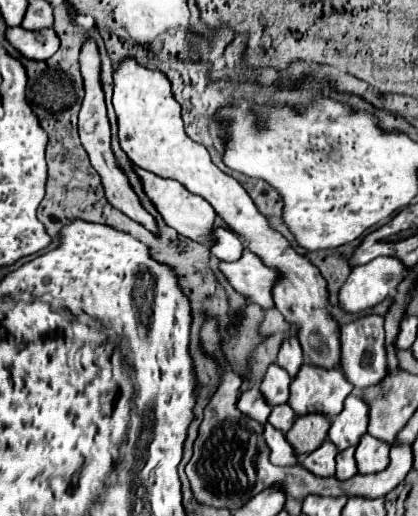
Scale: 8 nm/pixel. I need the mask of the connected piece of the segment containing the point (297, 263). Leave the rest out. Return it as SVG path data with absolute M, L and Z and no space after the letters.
M125 59L113 73L115 79L115 91L113 91L113 107L117 113L117 123L119 123L119 145L121 149L127 153L127 157L141 169L147 169L159 177L167 177L167 179L175 179L179 181L185 189L189 189L191 193L201 195L207 203L211 203L211 207L215 209L215 213L227 223L227 227L241 235L241 239L245 241L243 247L249 249L251 253L255 253L265 267L271 267L277 271L277 281L273 283L273 303L275 307L283 313L283 317L299 327L299 343L303 347L303 353L307 357L309 363L321 365L321 367L339 367L339 335L337 335L337 323L331 319L331 315L327 313L327 283L321 277L319 269L305 257L299 255L289 241L275 231L269 223L267 217L255 207L253 199L247 195L247 191L239 185L237 179L233 179L231 175L223 173L209 157L209 151L191 141L183 129L183 119L181 119L181 107L179 103L173 99L171 95L171 83L169 79L161 73L161 71L147 71L145 67L139 67L139 63L135 63L135 59Z

